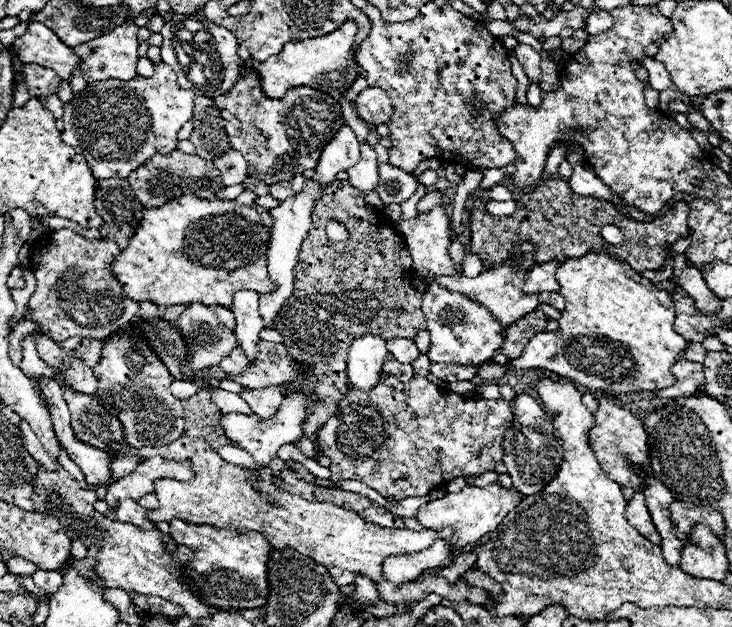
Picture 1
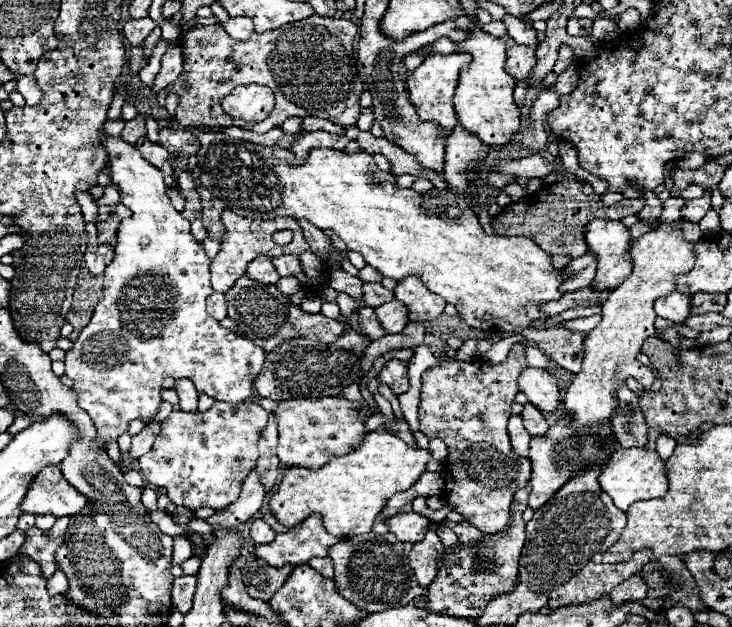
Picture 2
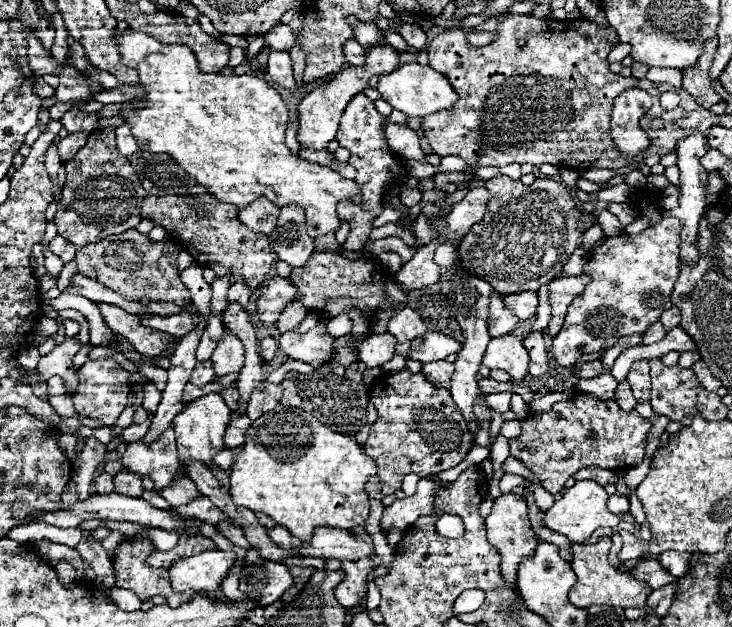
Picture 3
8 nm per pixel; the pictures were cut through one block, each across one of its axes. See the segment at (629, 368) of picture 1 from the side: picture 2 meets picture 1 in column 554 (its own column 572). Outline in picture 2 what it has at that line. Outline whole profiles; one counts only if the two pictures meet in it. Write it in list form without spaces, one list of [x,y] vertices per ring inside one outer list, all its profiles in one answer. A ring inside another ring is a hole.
[[[222,132],[218,134],[200,134],[200,144],[202,148],[198,150],[198,166],[202,170],[200,174],[200,182],[202,186],[206,186],[210,192],[216,194],[216,198],[220,198],[226,206],[230,206],[236,214],[240,216],[290,216],[290,218],[306,218],[308,222],[312,222],[314,226],[318,228],[330,228],[334,234],[338,234],[344,242],[346,242],[346,248],[350,252],[360,252],[366,260],[368,266],[376,268],[378,272],[382,272],[382,276],[388,276],[388,278],[394,278],[394,280],[402,280],[404,276],[410,276],[410,274],[416,274],[416,276],[422,276],[426,288],[438,296],[442,296],[448,304],[454,304],[460,318],[472,326],[472,328],[478,328],[478,330],[486,330],[486,332],[516,332],[520,336],[524,336],[528,342],[536,342],[538,348],[548,356],[552,358],[560,368],[568,370],[568,372],[580,372],[580,366],[582,366],[582,360],[584,360],[584,338],[586,334],[584,332],[572,332],[568,328],[564,328],[562,324],[554,324],[550,328],[534,328],[532,322],[536,320],[548,320],[548,314],[540,312],[540,306],[546,304],[546,302],[554,302],[554,300],[560,300],[562,292],[560,292],[560,284],[564,282],[564,272],[562,268],[554,268],[552,266],[552,256],[546,254],[538,244],[534,244],[530,238],[526,236],[492,236],[492,234],[486,234],[478,222],[478,214],[470,208],[468,202],[464,202],[464,198],[460,198],[454,190],[446,188],[446,190],[438,190],[438,188],[432,188],[424,194],[416,192],[416,190],[402,190],[398,188],[396,184],[396,178],[388,172],[382,172],[376,162],[372,160],[370,154],[366,152],[358,152],[358,154],[344,154],[340,150],[328,150],[328,148],[314,148],[306,160],[306,164],[302,166],[290,166],[288,160],[292,158],[292,154],[286,150],[286,148],[278,148],[274,150],[272,146],[258,146],[258,144],[250,144],[250,142],[234,142],[230,136],[224,136]]]

